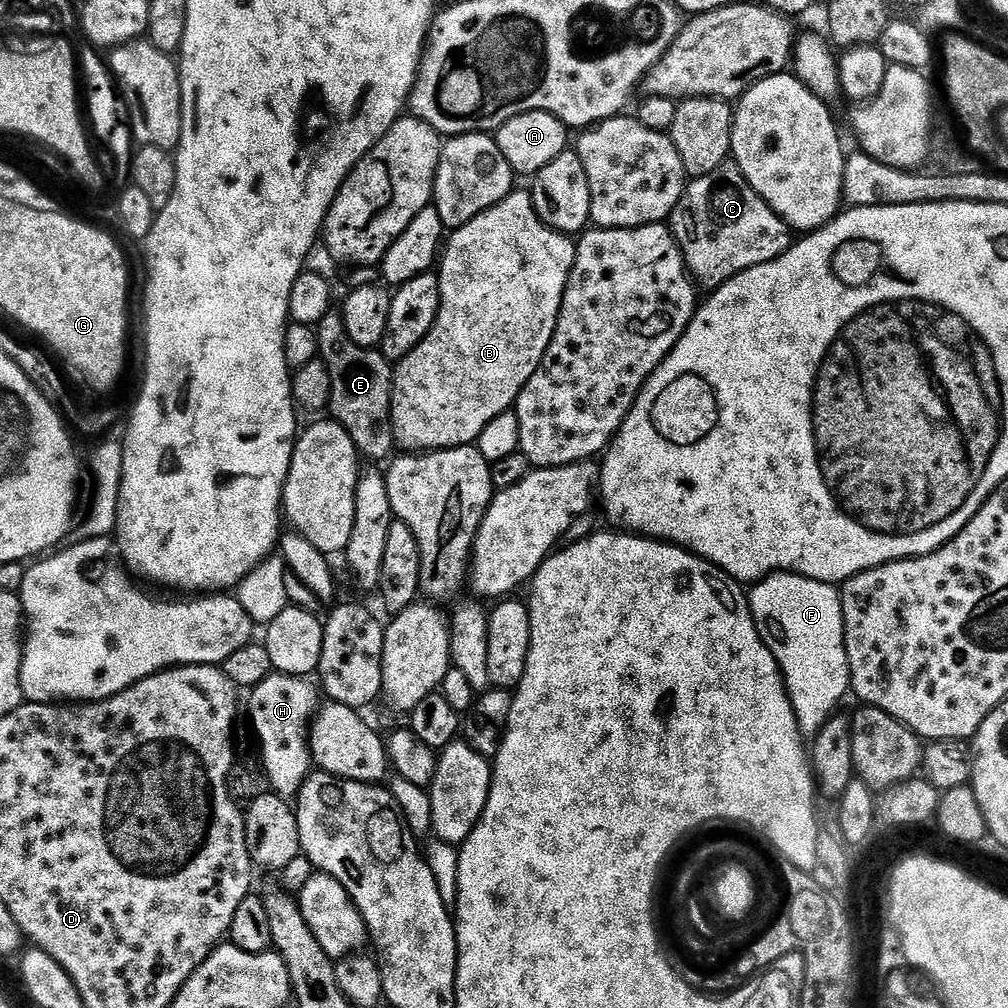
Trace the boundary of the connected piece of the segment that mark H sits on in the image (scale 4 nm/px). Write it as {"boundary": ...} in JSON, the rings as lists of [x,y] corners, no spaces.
{"boundary":[[[273,671],[247,696],[248,716],[252,719],[252,732],[256,735],[260,764],[264,767],[263,779],[277,796],[291,801],[300,795],[302,786],[314,771],[310,725],[322,707],[321,689],[311,679]]]}

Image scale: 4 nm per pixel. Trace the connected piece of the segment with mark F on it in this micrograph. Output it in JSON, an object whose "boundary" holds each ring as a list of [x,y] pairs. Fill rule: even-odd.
{"boundary":[[[793,571],[773,572],[751,589],[750,603],[758,634],[784,675],[800,732],[805,738],[814,738],[841,707],[840,699],[849,695],[852,682],[837,585],[797,576]]]}

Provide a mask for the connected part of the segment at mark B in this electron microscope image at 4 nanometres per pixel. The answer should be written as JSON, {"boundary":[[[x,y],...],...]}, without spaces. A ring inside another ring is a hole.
{"boundary":[[[512,191],[509,196],[502,198],[494,206],[490,206],[482,214],[478,214],[470,222],[455,229],[447,237],[442,248],[442,255],[438,260],[438,275],[440,278],[440,309],[438,318],[434,318],[434,326],[430,326],[430,334],[406,354],[396,365],[392,374],[392,432],[397,441],[409,440],[416,450],[439,450],[441,448],[458,448],[461,446],[475,445],[477,438],[486,430],[486,422],[494,422],[498,414],[509,411],[515,405],[520,396],[520,391],[526,386],[526,382],[538,370],[542,358],[546,354],[546,346],[550,346],[550,338],[556,329],[558,314],[562,306],[564,291],[568,285],[568,279],[572,273],[572,267],[576,261],[577,241],[569,233],[560,232],[550,227],[545,220],[536,213],[536,207],[532,201],[531,191]]]}

